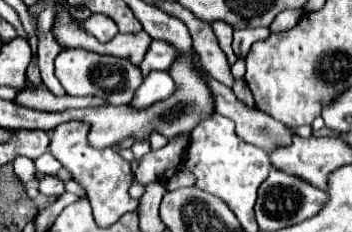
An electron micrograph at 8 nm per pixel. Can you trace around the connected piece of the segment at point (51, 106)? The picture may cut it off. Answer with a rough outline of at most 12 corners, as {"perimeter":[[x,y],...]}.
{"perimeter":[[46,87],[38,93],[24,89],[16,103],[42,111],[68,107],[100,107],[96,97],[56,97]]}

